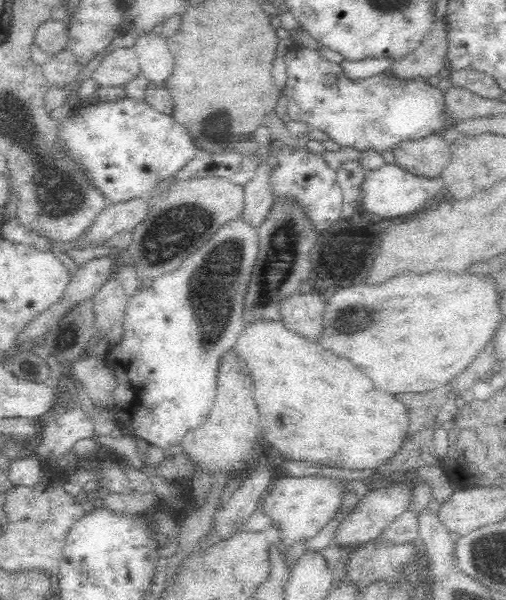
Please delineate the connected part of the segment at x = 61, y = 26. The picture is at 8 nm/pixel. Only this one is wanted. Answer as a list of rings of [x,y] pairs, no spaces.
[[[47,20],[37,31],[34,44],[48,53],[48,59],[55,59],[55,54],[63,55],[69,51],[71,36],[67,34],[67,22]]]

